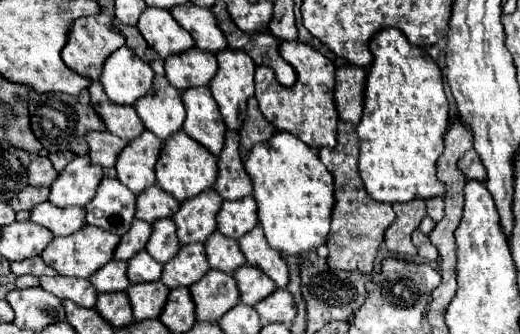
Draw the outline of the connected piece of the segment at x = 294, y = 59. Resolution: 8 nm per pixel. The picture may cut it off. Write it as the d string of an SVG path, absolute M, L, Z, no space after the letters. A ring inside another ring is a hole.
M285 40L279 44L279 54L285 58L297 72L297 84L291 88L277 86L275 74L267 66L257 66L255 72L255 98L259 102L259 110L279 130L285 130L297 136L311 148L321 148L337 142L337 110L333 102L333 86L335 86L335 66L327 60L319 50L299 40ZM269 72L269 74L265 74Z

